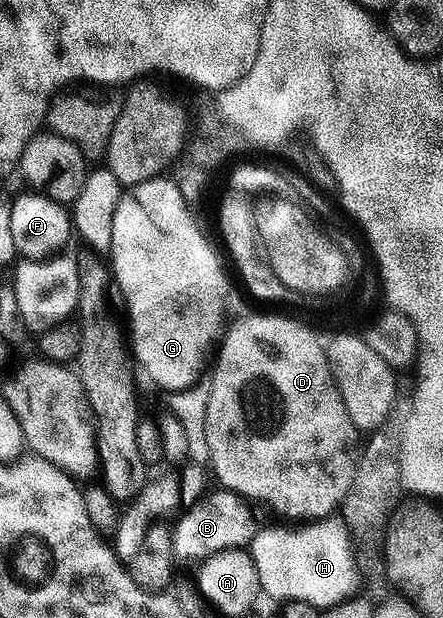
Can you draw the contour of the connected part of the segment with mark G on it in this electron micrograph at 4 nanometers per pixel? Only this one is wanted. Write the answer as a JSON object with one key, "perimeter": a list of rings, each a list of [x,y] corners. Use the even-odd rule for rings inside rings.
{"perimeter":[[[166,179],[145,180],[129,185],[123,191],[116,214],[112,214],[112,246],[108,253],[108,264],[112,269],[113,283],[118,283],[126,299],[130,334],[134,338],[133,359],[136,364],[138,359],[139,366],[171,394],[197,381],[194,379],[206,360],[206,351],[210,343],[212,348],[219,337],[223,327],[222,299],[226,296],[226,276],[222,273],[222,264],[213,246],[206,241],[197,218],[190,213],[191,205],[186,202],[177,183],[173,179]]]}

